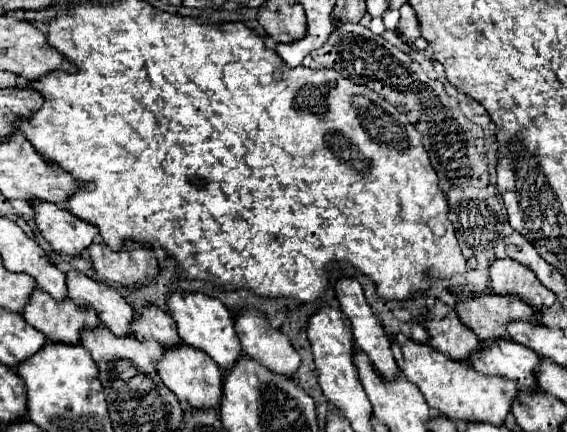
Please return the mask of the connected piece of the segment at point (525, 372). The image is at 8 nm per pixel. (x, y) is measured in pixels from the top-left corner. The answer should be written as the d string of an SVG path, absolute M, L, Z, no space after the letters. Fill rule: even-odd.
M508 336L482 342L480 348L470 354L468 362L480 374L502 374L522 388L536 390L534 368L540 364L540 356L512 342Z

